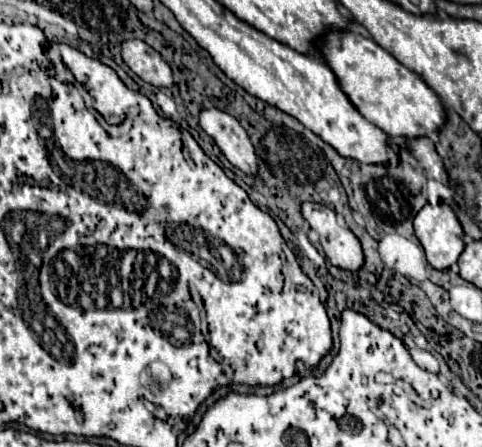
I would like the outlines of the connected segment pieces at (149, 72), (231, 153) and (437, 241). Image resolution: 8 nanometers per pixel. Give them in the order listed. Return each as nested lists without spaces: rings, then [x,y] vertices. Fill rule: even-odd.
[[[128,39],[122,43],[124,63],[146,83],[156,87],[172,85],[172,71],[158,51],[148,47],[140,39]]]
[[[212,107],[212,109],[202,109],[198,115],[198,125],[204,129],[206,135],[210,135],[224,157],[238,167],[240,171],[248,175],[256,175],[258,165],[256,165],[256,155],[252,141],[244,127],[228,113]]]
[[[428,203],[414,219],[414,233],[434,269],[450,269],[464,251],[464,231],[446,203]]]

